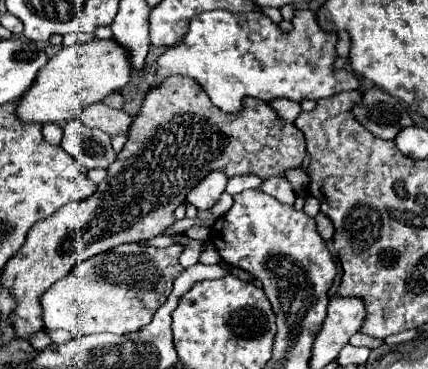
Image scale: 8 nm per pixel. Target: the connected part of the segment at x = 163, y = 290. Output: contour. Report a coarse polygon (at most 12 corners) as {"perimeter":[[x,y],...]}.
{"perimeter":[[121,244],[41,296],[73,336],[147,326],[181,246]]}

